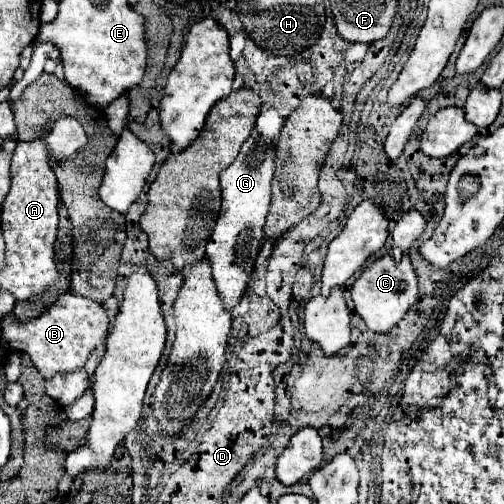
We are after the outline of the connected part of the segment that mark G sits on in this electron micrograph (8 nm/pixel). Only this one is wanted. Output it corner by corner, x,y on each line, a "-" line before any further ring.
249,136
235,162
221,172
221,190
223,204
213,228
213,234
207,242
205,258
213,266
213,278
217,282
219,296
223,298
227,308
239,304
245,294
247,282
253,274
255,258
263,240
263,224
269,214
271,204
271,180
275,172
275,150
277,142
267,136

